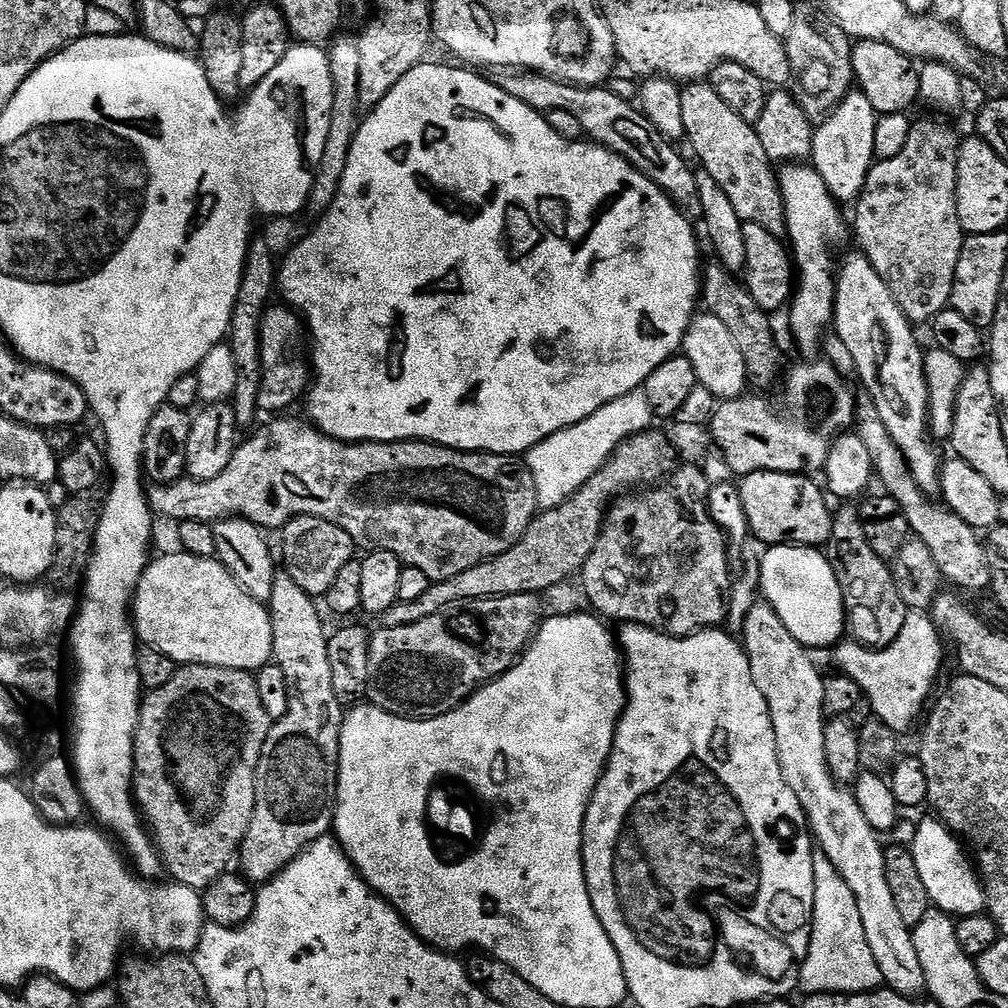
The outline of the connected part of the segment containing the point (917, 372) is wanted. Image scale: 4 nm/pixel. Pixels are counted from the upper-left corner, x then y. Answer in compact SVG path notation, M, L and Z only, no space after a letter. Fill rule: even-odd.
M853 250L848 257L843 257L836 277L836 315L834 317L835 335L846 342L850 354L854 357L856 376L861 380L863 391L874 398L874 406L878 406L878 414L882 414L882 422L886 422L886 430L890 430L890 438L902 450L914 478L926 495L936 498L940 496L940 470L942 456L936 453L937 445L930 439L930 405L928 402L928 379L924 373L925 349L916 341L917 329L911 320L902 314L902 306L894 302L894 294L890 294L890 286L882 282L878 270L870 266L864 253Z

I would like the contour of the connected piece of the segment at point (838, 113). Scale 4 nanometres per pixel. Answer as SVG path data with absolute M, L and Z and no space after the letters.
M853 90L831 115L816 127L812 143L811 165L822 175L837 203L853 203L865 186L868 172L875 163L874 139L879 115L864 92Z

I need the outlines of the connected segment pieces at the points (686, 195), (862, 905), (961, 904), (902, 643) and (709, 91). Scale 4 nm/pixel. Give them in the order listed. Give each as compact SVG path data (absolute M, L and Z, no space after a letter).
M498 68L491 73L490 79L502 90L506 90L506 94L526 102L535 112L546 114L550 110L570 110L570 114L575 114L578 122L582 122L584 136L589 141L601 144L602 147L626 158L639 172L646 174L646 178L657 184L680 207L681 212L692 218L700 216L696 172L688 169L687 162L676 149L679 147L673 141L667 140L644 117L644 113L635 103L624 101L607 86L587 88L568 84L564 80L555 80L552 76L544 76L531 70Z
M757 602L754 610L750 610L742 633L742 643L744 653L750 658L750 674L754 674L754 686L758 686L758 690L762 690L762 698L766 698L766 706L774 726L774 738L778 742L778 762L782 766L782 774L790 790L794 790L802 810L808 815L808 827L819 851L829 858L834 864L834 870L854 892L858 914L862 914L862 930L866 930L866 942L870 942L870 954L874 954L874 962L878 962L878 970L882 970L884 984L903 996L919 997L925 991L922 965L918 960L918 951L914 950L913 929L898 914L894 896L887 885L884 873L885 845L880 845L881 837L870 826L870 822L866 822L855 795L849 789L847 792L844 789L847 787L841 786L830 774L830 766L826 766L826 713L822 702L824 676L808 657L811 656L809 649L800 644L798 638L790 634L790 630L786 630L782 618L778 618L776 611L767 602Z
M921 819L917 826L917 837L911 842L910 851L917 863L918 873L926 885L926 893L937 909L947 912L952 918L961 918L983 913L986 908L984 885L955 832L940 823L939 819Z
M909 611L902 634L898 634L892 644L875 649L855 642L841 642L835 645L831 655L833 662L840 667L837 669L858 682L861 693L872 703L875 719L886 722L890 730L905 734L911 730L916 719L921 719L929 703L928 695L936 684L936 675L944 660L944 648L945 641L938 634L931 615L928 612Z
M688 82L682 88L682 126L687 143L692 143L692 148L696 151L696 156L700 159L699 167L722 186L726 198L730 198L730 203L734 205L734 211L738 213L738 218L745 224L762 226L762 230L770 230L770 234L781 238L788 235L788 219L784 209L784 199L780 189L780 177L777 169L772 163L772 159L762 150L762 142L758 142L758 134L755 127L747 124L730 106L726 106L726 101L718 95L718 90L714 90L708 82Z

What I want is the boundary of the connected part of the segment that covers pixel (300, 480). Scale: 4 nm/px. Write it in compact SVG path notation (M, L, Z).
M288 418L269 419L272 421L265 428L257 427L251 433L253 436L245 444L244 441L237 443L234 454L226 465L226 470L222 470L222 474L218 474L218 478L213 480L185 478L176 480L173 484L152 484L146 493L148 505L152 508L153 513L157 517L165 516L166 519L173 520L173 522L185 520L186 522L206 522L211 525L218 520L226 520L229 516L238 516L258 525L262 530L283 529L284 525L292 521L295 516L326 518L326 522L334 522L334 526L342 526L342 530L346 530L346 534L350 534L357 549L394 554L401 564L414 570L422 570L422 574L426 574L426 578L430 582L454 578L454 574L462 574L462 570L470 570L470 566L478 566L478 562L489 560L498 554L506 554L506 550L510 550L510 546L514 546L514 542L518 542L518 538L522 538L522 534L526 534L530 522L538 514L534 478L530 474L527 463L515 456L503 456L493 452L463 452L441 444L427 444L425 440L395 440L394 442L370 442L367 440L364 444L347 444L345 440L335 440L332 436L326 435L309 423L307 419L304 419L305 421L284 419Z

